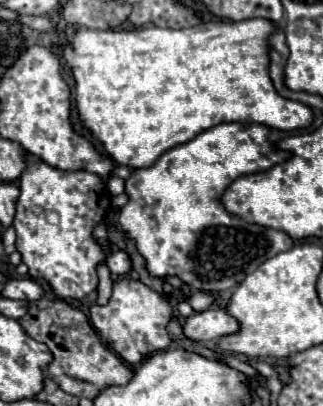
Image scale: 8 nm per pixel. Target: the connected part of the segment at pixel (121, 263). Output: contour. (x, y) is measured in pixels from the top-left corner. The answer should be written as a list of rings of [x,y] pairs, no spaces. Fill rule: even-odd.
[[[114,251],[108,259],[106,259],[106,265],[110,267],[110,271],[114,275],[126,275],[130,269],[132,269],[132,263],[130,263],[130,257],[126,251]]]

